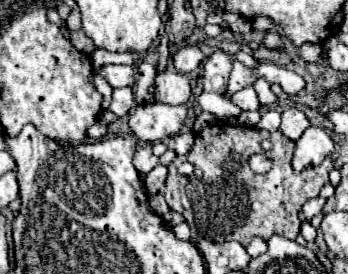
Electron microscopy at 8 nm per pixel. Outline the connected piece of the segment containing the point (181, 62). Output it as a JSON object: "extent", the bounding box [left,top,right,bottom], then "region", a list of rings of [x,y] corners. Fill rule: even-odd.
{"extent":[172,45,204,73],"region":[[[182,45],[176,49],[176,53],[172,55],[174,59],[174,67],[178,73],[190,73],[194,69],[200,67],[202,59],[204,59],[204,53],[200,51],[198,45]]]}

